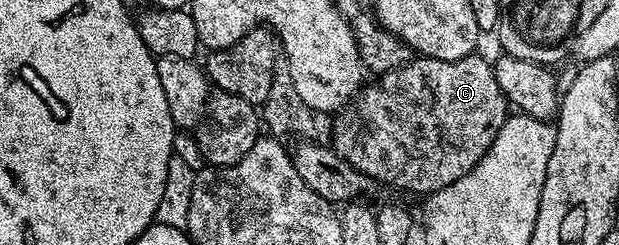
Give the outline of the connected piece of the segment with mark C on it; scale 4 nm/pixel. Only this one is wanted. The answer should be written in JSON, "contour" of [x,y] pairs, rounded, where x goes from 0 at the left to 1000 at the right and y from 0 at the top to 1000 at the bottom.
{"contour":[[[675,224],[658,265],[616,302],[609,318],[611,347],[586,343],[557,433],[538,465],[540,624],[588,718],[603,722],[606,743],[617,751],[619,739],[680,796],[711,780],[756,714],[788,600],[795,600],[821,473],[821,416],[808,371],[808,339],[801,339],[798,269],[772,229],[724,253]]]}

